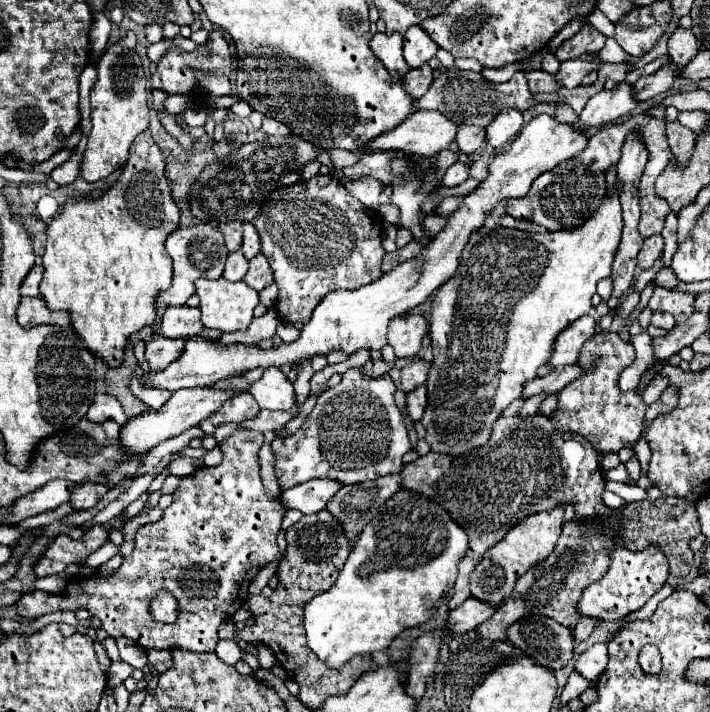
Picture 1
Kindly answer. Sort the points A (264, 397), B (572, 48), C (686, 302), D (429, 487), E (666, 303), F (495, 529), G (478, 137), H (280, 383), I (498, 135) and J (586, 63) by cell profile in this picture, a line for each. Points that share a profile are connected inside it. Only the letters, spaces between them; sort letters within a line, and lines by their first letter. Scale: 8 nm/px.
A H
B
C E
D F
G
I
J

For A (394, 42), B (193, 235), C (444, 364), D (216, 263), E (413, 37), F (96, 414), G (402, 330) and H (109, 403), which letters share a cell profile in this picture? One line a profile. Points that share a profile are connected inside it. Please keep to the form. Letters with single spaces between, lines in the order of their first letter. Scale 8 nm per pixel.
A
B D
C
E
F H
G

